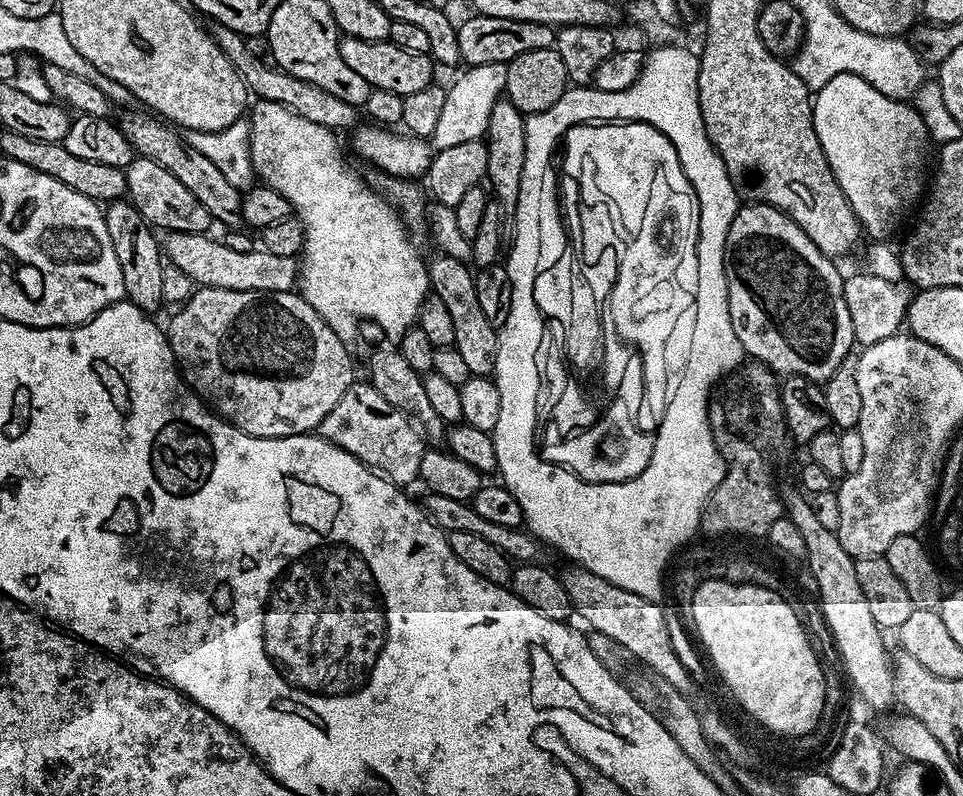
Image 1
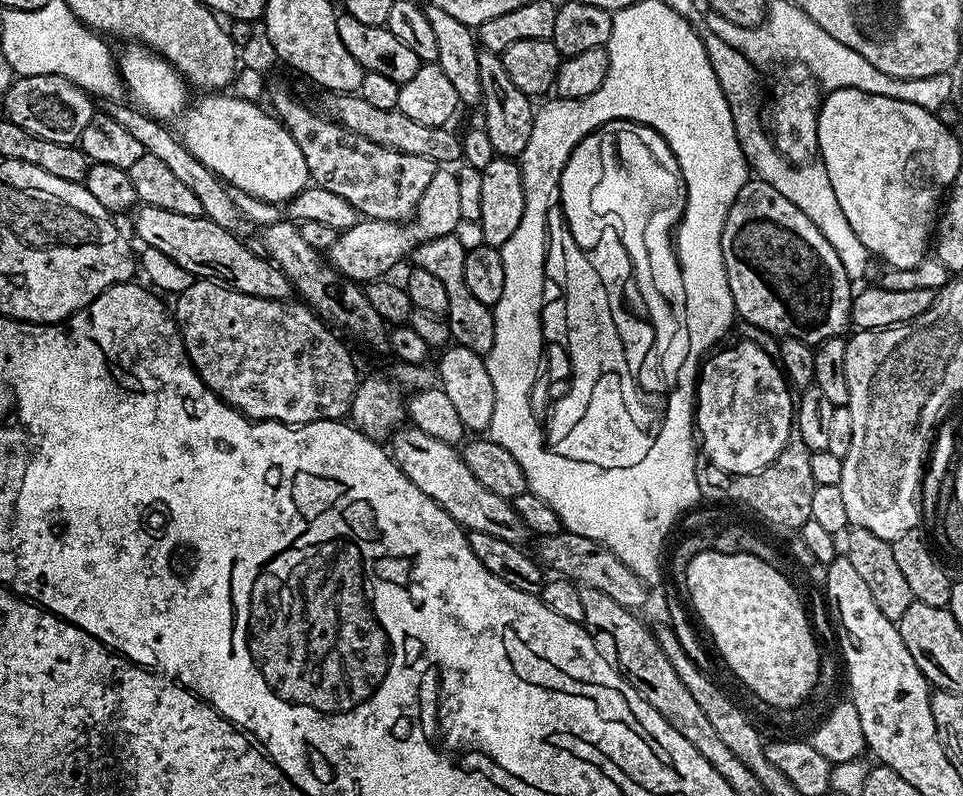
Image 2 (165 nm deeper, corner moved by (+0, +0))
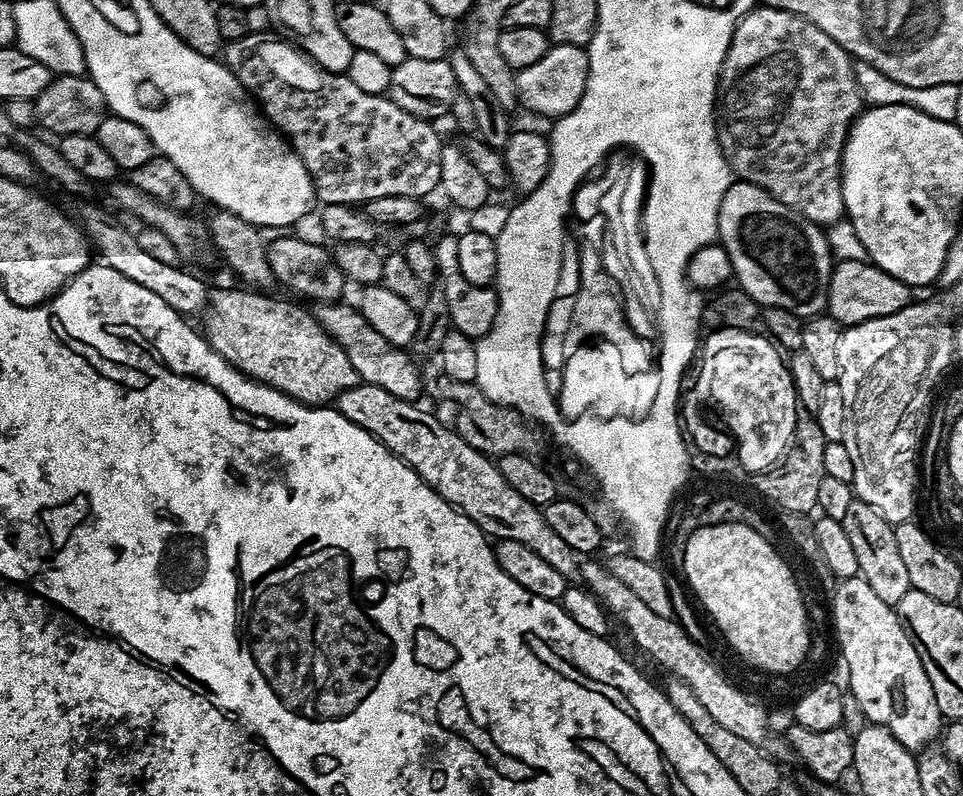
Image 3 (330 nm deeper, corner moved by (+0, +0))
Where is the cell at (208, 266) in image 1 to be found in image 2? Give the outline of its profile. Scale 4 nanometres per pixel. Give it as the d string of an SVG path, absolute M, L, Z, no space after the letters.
M440 166L437 167L434 178L430 178L430 186L422 190L422 198L418 198L418 206L411 219L407 222L357 219L356 224L350 226L350 230L337 235L336 241L327 250L326 259L348 280L357 282L378 280L388 274L399 260L407 261L419 244L453 235L461 214L456 172L451 167Z

